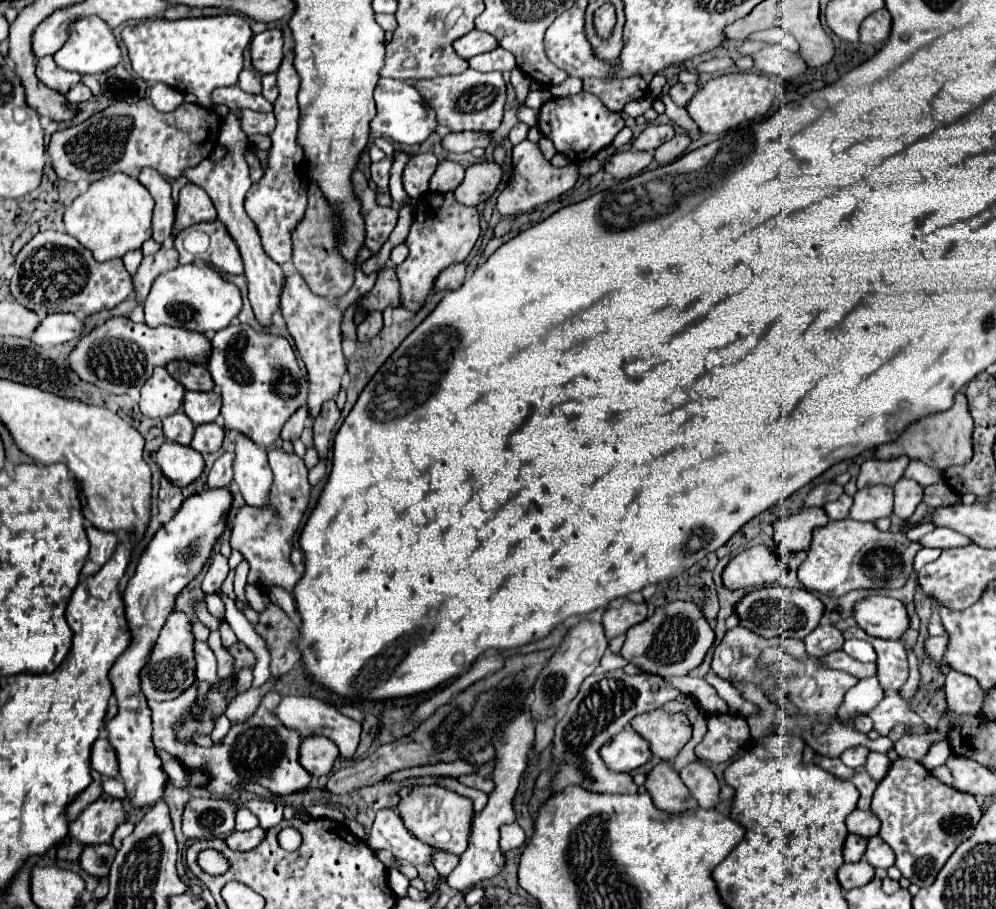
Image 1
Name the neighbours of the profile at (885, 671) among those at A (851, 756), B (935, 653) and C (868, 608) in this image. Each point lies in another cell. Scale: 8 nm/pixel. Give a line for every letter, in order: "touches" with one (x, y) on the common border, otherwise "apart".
A: apart
B: apart
C: touches (874, 636)

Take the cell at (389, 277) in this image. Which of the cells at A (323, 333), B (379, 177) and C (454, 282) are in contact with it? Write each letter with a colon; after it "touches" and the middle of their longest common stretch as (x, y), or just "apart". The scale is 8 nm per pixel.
A: touches (370, 289)
B: apart
C: apart

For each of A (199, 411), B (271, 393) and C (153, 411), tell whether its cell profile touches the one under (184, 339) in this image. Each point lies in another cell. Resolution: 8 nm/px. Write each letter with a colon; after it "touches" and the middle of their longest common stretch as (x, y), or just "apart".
A: apart
B: touches (210, 349)
C: touches (152, 373)

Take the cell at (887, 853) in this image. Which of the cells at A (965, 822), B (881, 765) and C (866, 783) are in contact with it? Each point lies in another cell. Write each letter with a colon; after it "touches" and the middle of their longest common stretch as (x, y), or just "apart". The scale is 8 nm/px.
A: touches (890, 846)
B: apart
C: apart

